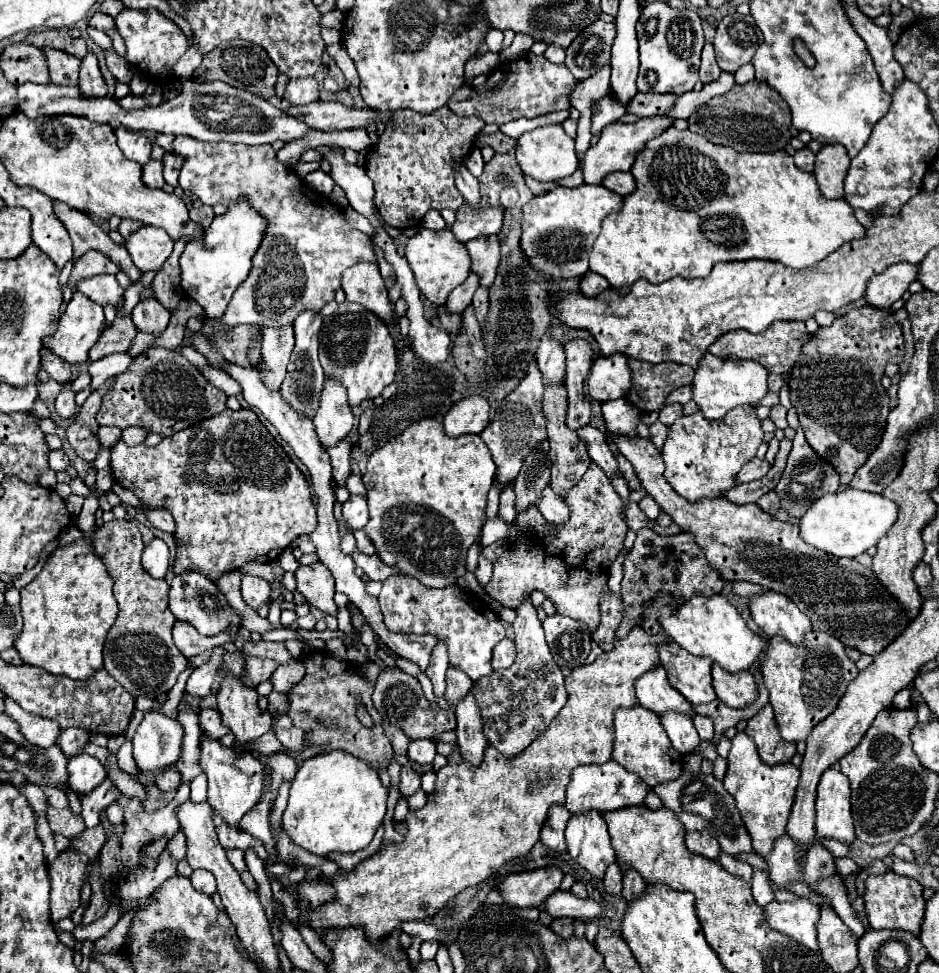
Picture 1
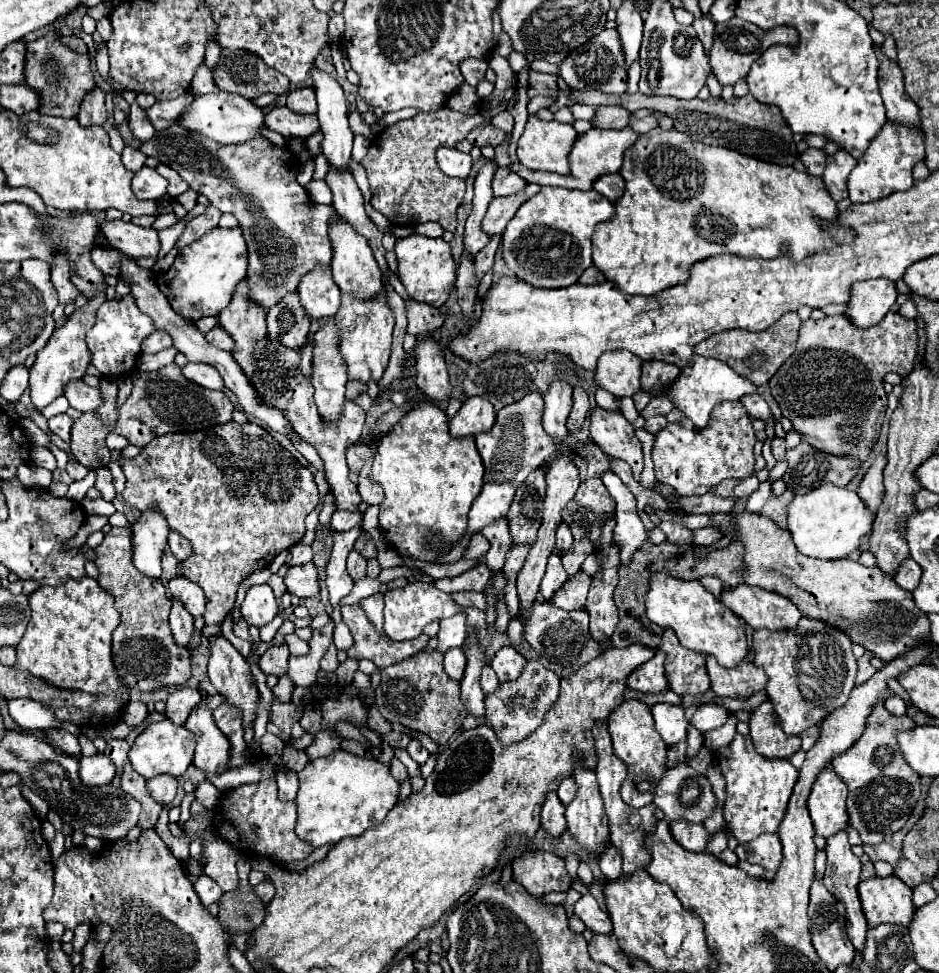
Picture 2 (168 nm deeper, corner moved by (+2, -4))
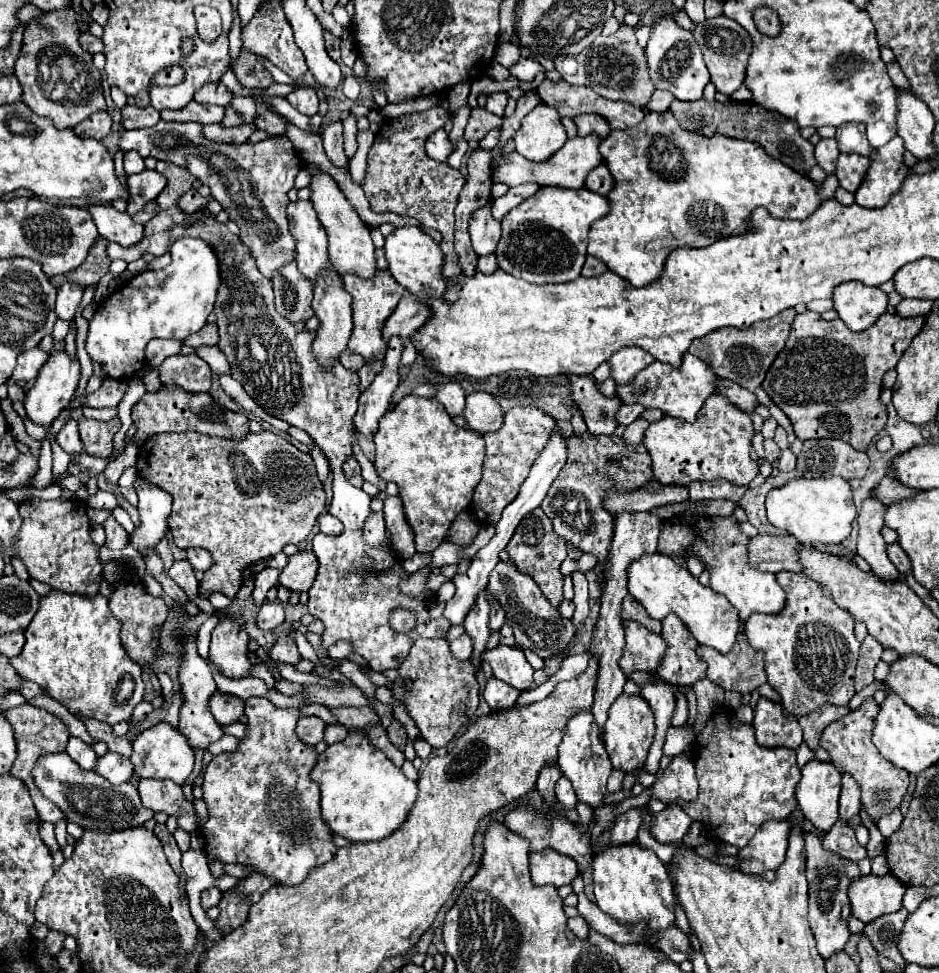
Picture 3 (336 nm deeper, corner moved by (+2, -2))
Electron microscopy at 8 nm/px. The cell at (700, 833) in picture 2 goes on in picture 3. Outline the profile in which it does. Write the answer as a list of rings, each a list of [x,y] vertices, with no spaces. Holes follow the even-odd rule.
[[[674,804],[654,814],[654,826],[650,830],[654,830],[654,838],[658,838],[658,842],[674,844],[674,842],[682,842],[692,822],[694,820],[678,804]]]

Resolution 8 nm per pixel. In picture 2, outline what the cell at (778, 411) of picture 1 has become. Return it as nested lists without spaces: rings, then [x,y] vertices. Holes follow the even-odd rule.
[[[752,394],[752,396],[742,396],[740,400],[744,404],[744,408],[748,410],[748,414],[752,418],[760,418],[766,422],[766,434],[768,439],[774,438],[774,418],[772,418],[772,412],[768,408],[768,404],[758,396],[758,394]]]

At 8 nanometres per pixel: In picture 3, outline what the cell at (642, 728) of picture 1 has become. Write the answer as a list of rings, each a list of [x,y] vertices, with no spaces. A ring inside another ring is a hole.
[[[620,694],[610,706],[608,720],[604,724],[604,746],[610,754],[612,766],[624,772],[640,768],[648,758],[648,748],[654,738],[654,714],[642,696]]]

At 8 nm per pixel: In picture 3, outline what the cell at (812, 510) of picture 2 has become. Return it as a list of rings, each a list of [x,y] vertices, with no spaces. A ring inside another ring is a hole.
[[[842,476],[834,478],[796,478],[786,486],[768,492],[766,496],[768,522],[776,528],[786,530],[804,546],[818,544],[840,544],[852,532],[852,522],[856,520],[856,506],[852,500],[850,484]]]

